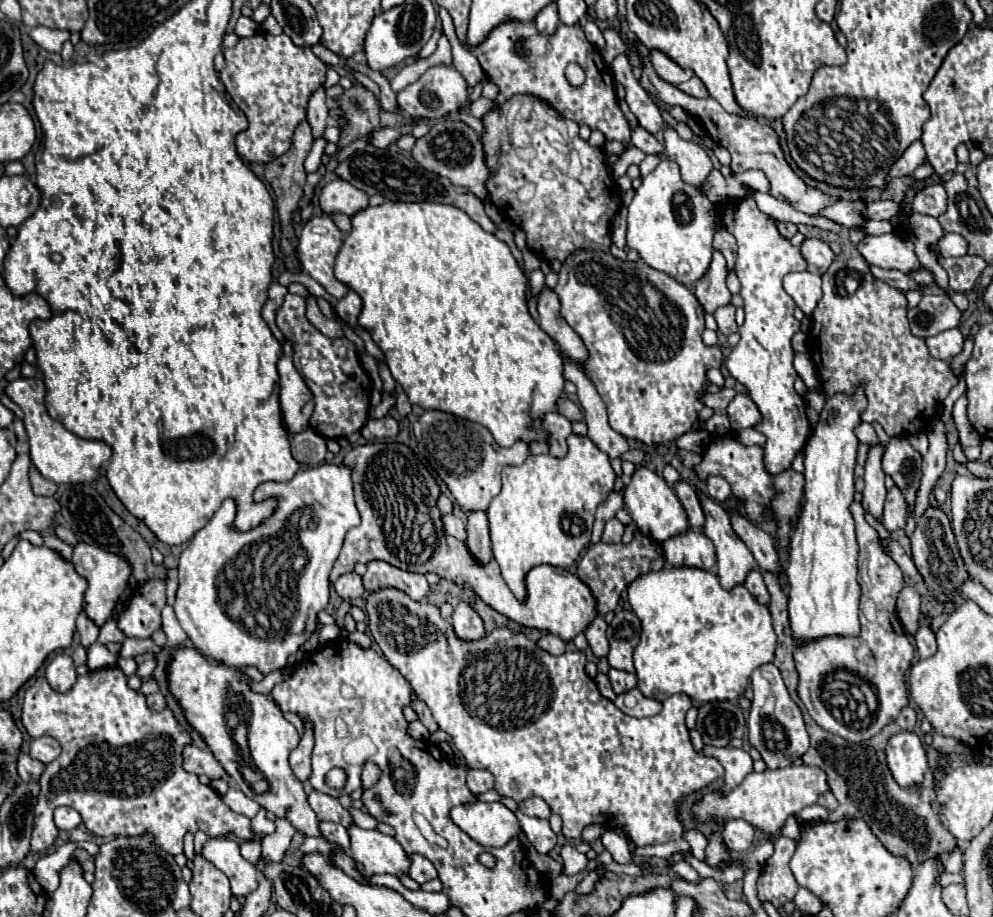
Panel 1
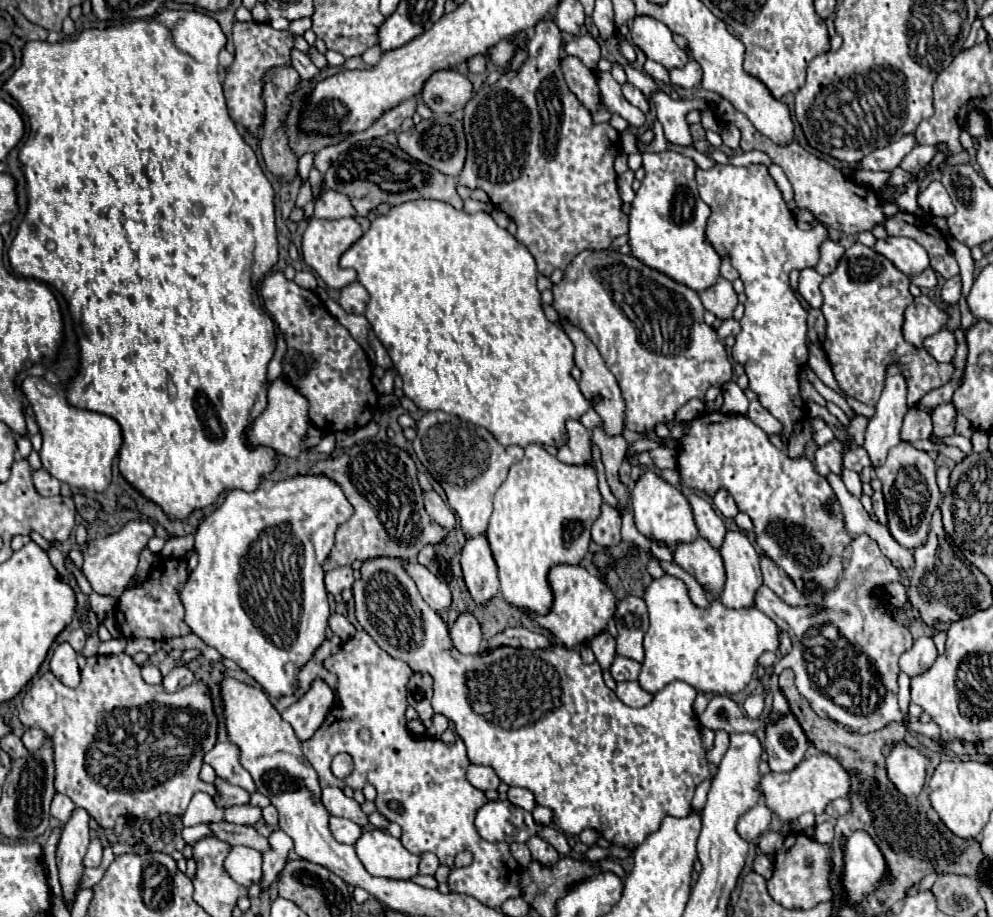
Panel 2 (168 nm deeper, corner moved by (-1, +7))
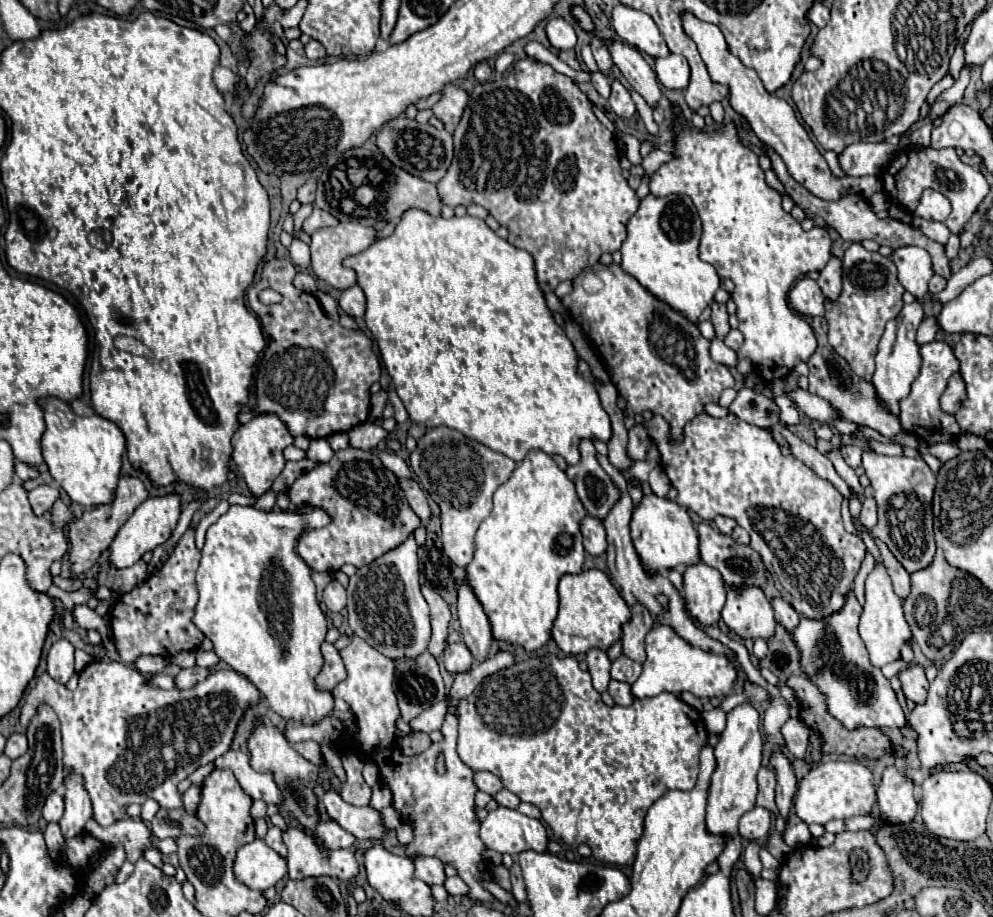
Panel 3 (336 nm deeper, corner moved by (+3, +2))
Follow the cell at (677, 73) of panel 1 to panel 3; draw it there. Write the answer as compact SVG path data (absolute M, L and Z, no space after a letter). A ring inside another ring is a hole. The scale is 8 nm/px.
M616 5L612 11L612 25L618 37L640 53L648 53L650 57L670 55L668 45L650 15L626 5Z

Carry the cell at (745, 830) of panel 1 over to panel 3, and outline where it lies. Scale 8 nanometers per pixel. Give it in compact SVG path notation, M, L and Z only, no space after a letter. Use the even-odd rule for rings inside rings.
M752 807L740 817L738 833L748 841L764 841L770 835L770 811L764 807Z

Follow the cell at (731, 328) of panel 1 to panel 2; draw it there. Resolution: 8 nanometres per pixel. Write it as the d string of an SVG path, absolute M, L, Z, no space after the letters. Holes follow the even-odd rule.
M726 318L726 320L722 322L722 326L718 328L718 336L720 336L722 340L728 338L730 334L734 334L734 336L740 334L740 322L734 320L734 318Z

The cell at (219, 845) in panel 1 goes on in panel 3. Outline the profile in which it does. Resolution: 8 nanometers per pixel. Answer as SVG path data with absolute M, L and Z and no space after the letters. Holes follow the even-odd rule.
M254 839L252 843L240 847L234 865L236 877L252 889L268 889L276 885L286 873L286 859L270 849L264 839Z

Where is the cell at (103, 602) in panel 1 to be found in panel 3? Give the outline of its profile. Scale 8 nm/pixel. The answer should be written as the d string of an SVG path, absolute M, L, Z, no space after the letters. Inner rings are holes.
M168 493L162 497L148 497L140 507L136 507L134 515L120 527L112 547L110 547L110 563L116 567L130 567L136 561L142 559L146 551L152 551L154 547L166 543L176 529L176 523L182 513L182 503L178 493Z

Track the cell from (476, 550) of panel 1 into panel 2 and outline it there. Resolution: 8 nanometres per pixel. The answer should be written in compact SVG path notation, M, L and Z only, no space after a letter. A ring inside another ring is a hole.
M486 534L468 538L462 548L462 572L464 582L476 602L486 602L500 590L498 568L488 544Z

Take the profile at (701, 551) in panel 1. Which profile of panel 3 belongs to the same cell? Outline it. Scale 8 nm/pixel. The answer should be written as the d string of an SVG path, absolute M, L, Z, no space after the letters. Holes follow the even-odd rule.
M704 563L686 567L684 599L690 615L700 625L718 625L720 611L726 603L726 587L720 573Z

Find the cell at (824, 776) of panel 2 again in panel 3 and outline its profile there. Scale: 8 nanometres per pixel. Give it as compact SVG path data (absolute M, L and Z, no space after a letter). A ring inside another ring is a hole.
M824 761L818 763L800 783L794 799L798 817L804 823L826 825L830 819L848 819L872 813L876 805L876 777L860 761Z

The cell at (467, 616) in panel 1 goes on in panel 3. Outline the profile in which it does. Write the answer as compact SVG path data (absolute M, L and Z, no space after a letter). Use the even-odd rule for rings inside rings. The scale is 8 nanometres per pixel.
M464 643L446 645L446 651L444 651L442 659L444 659L444 667L450 675L466 673L472 665L472 655L470 655L468 647L464 647Z

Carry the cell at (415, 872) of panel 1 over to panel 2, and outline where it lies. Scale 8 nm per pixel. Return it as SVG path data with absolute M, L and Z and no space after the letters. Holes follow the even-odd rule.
M424 852L424 854L420 856L420 874L434 874L438 866L440 866L440 862L438 862L436 854Z

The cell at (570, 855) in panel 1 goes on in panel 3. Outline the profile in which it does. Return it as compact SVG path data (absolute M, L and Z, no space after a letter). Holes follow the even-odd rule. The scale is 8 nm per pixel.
M496 807L494 811L488 813L488 817L480 825L480 839L488 849L508 855L518 855L522 851L546 851L546 843L548 843L546 829L538 819L532 819L508 807Z

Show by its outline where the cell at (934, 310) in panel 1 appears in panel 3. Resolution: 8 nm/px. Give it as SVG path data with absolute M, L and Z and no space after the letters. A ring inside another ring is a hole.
M918 301L910 303L910 305L904 305L900 315L892 321L886 323L886 331L878 343L878 353L876 353L876 371L874 371L874 377L872 377L872 383L878 391L878 397L880 401L892 411L898 415L898 403L900 399L904 399L904 395L908 395L918 371L920 371L920 347L916 347L916 329L922 321L924 313L922 313L922 305Z

